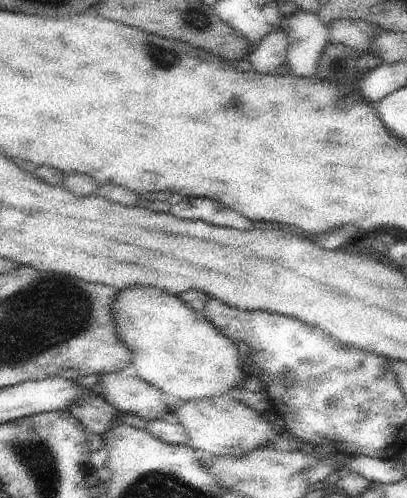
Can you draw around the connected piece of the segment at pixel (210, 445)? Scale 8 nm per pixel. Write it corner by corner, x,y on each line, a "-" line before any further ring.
230,396
216,400
182,402
172,410
172,418
186,430
190,446
196,452
208,452
216,458
242,458
250,452
268,448
268,444
274,442
276,432
280,432
280,426
272,426
270,422
266,422
266,418
262,418
262,414
256,414

